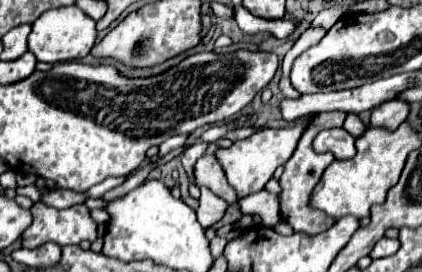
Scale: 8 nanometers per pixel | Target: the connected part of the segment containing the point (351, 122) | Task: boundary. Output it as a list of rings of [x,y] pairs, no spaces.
[[[348,115],[346,117],[346,121],[344,121],[344,129],[350,133],[350,135],[354,135],[354,137],[360,137],[364,131],[366,131],[366,127],[362,125],[362,121],[360,121],[360,117],[358,115]]]

